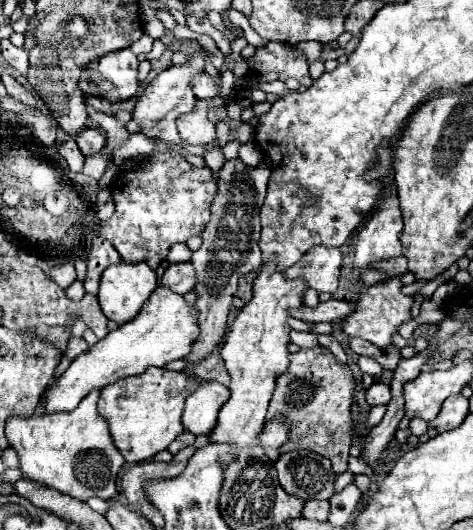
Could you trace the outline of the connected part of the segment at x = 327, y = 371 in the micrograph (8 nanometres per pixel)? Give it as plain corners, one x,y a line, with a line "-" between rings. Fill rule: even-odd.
326,346
302,348
298,354
292,354
292,364
288,366
288,372
284,372
280,380
276,380
276,390
266,416
266,420
276,416
276,412
292,416
292,436
288,444
284,444
282,452
306,448
326,456
332,462
332,470
336,476
346,472
348,450
352,442
350,406
354,400
354,390
356,382
350,366
340,364

